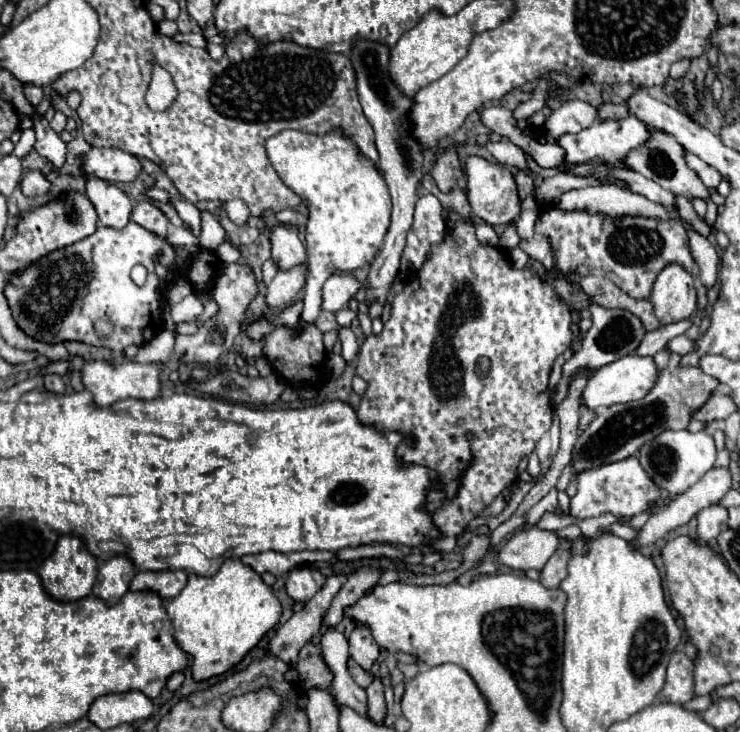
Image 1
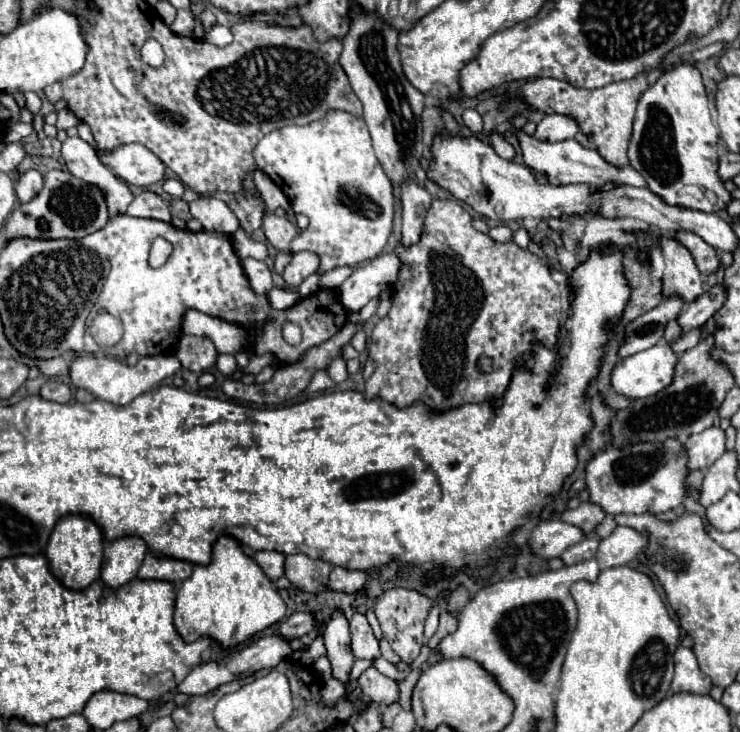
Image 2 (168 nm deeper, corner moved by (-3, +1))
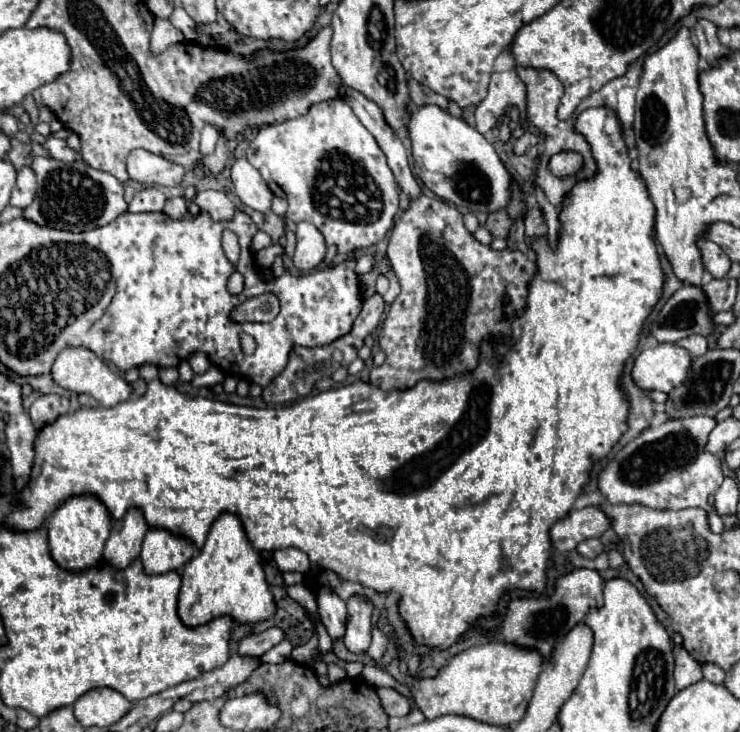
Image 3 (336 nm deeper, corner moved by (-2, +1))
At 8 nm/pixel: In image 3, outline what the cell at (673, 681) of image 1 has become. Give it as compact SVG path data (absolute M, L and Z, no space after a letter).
M673 647L673 655L675 655L675 683L679 691L703 679L701 665L683 647Z

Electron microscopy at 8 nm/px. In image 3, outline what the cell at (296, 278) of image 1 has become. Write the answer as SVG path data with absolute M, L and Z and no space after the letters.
M297 223L297 249L293 255L293 263L299 271L307 273L311 269L315 269L323 257L325 257L325 239L321 235L321 231L311 225L311 223Z

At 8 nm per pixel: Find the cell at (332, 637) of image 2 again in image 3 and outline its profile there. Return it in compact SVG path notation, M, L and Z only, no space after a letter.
M325 585L317 589L315 599L317 599L317 613L323 621L323 625L327 627L327 633L331 635L333 641L341 639L343 631L345 631L345 623L347 623L345 601Z

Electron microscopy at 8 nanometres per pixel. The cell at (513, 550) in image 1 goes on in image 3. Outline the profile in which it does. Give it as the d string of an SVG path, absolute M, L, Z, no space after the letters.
M599 505L573 509L551 529L551 541L557 551L573 551L583 539L601 537L611 527L611 519Z

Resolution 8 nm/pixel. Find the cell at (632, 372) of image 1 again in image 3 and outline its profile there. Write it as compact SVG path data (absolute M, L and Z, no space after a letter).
M661 343L653 349L645 349L633 367L633 379L647 391L665 391L685 383L691 371L693 357L687 349L675 343Z

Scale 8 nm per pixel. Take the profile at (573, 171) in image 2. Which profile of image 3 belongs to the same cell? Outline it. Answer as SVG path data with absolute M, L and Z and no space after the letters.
M563 151L563 155L553 155L549 161L549 169L557 177L575 175L579 173L581 165L583 165L583 159L579 159L579 155L567 155L567 151Z

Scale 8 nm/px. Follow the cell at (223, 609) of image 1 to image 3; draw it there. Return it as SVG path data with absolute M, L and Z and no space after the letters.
M221 513L207 535L199 555L183 567L183 585L179 591L179 617L185 625L205 625L219 615L229 615L239 623L257 623L273 617L275 603L265 581L259 553L249 543L243 525L235 513Z

